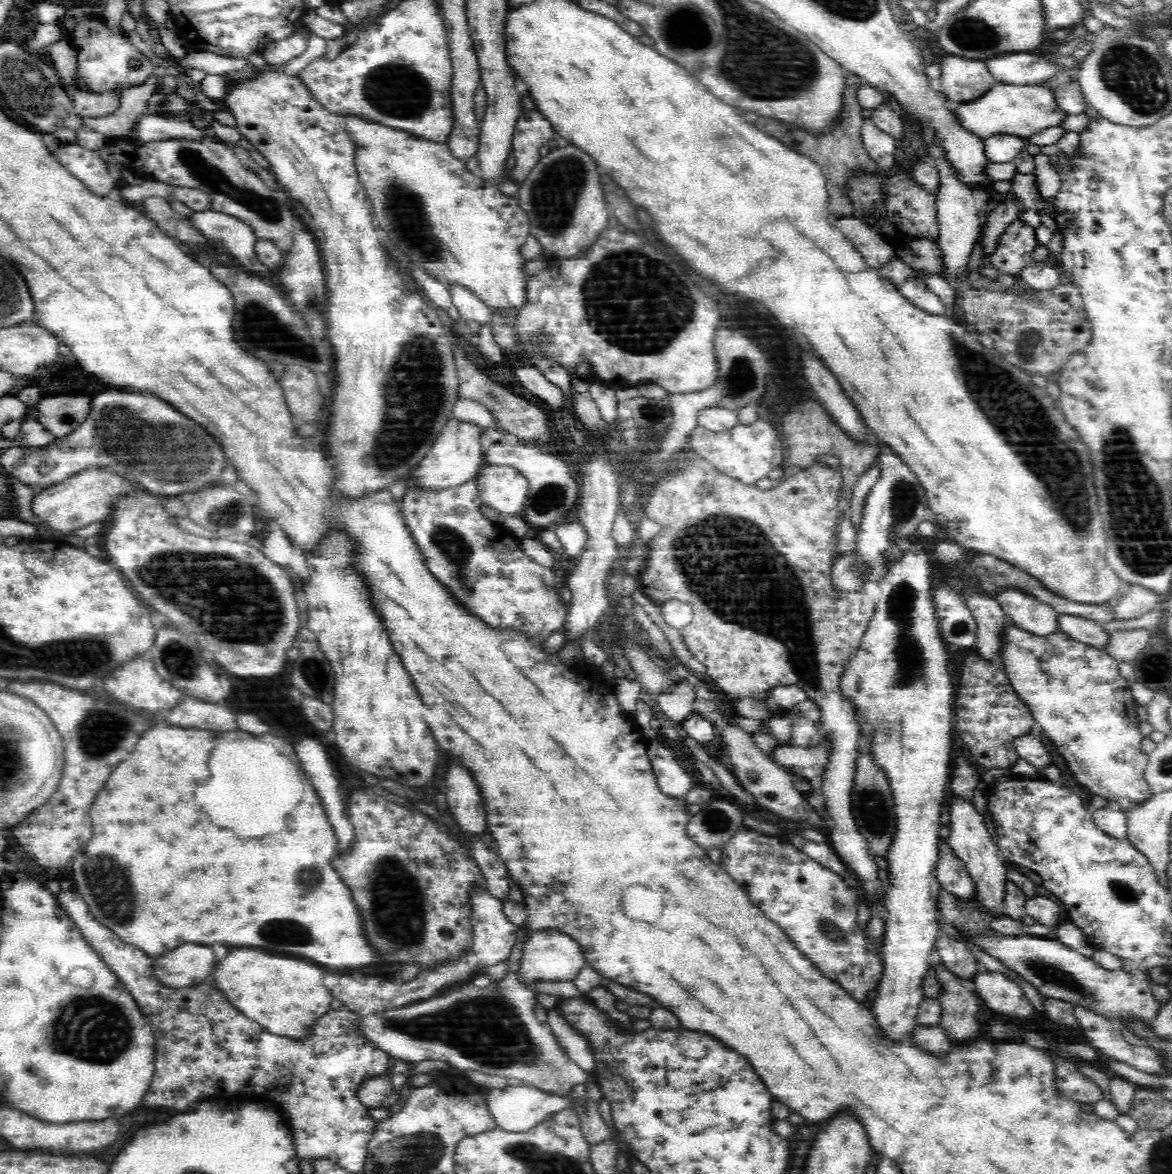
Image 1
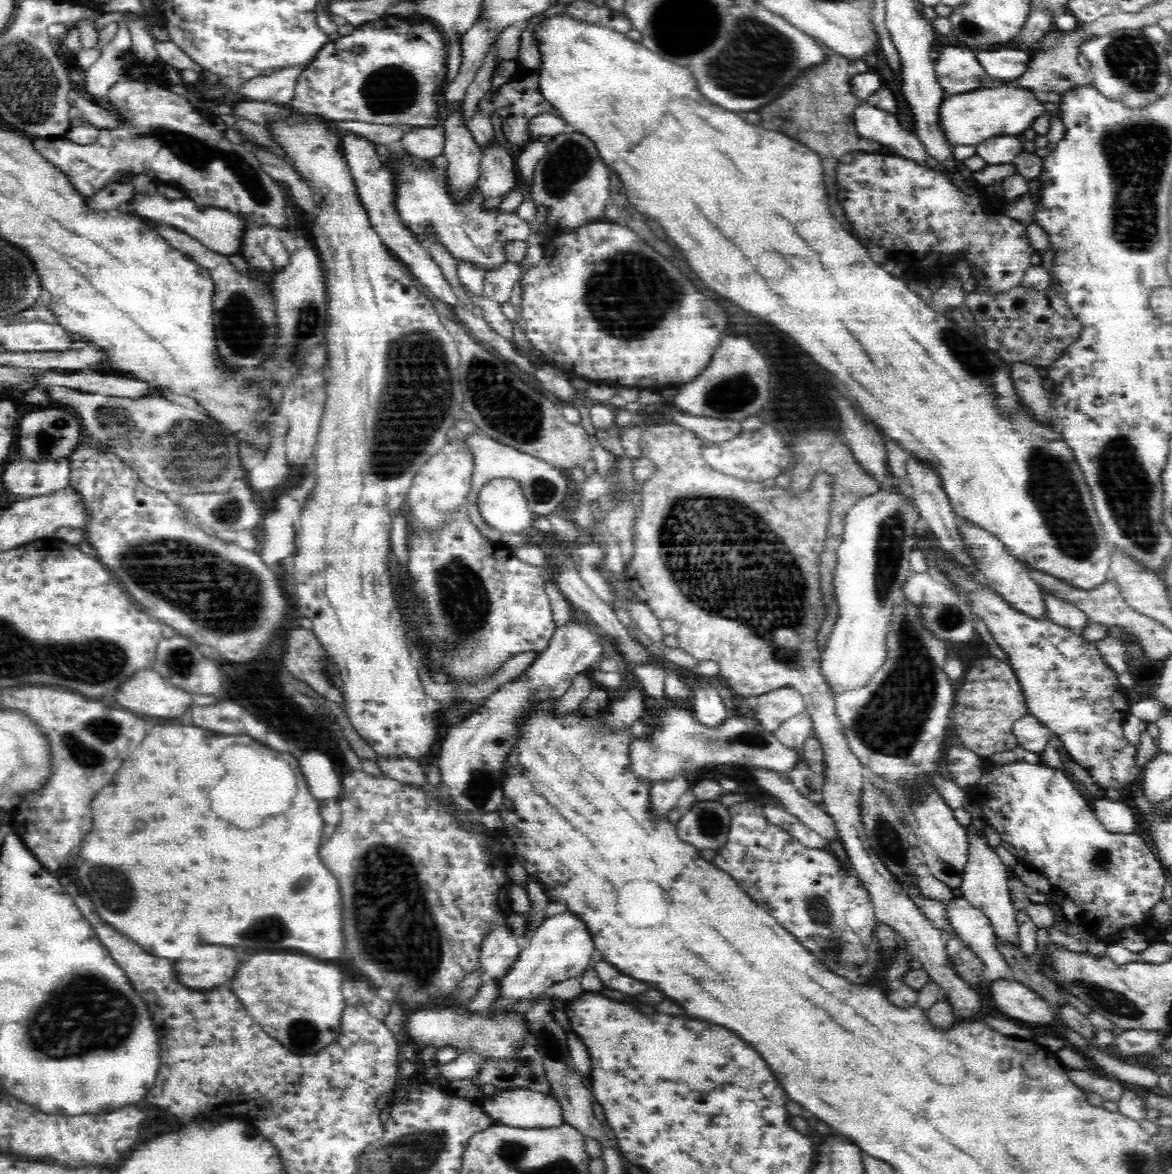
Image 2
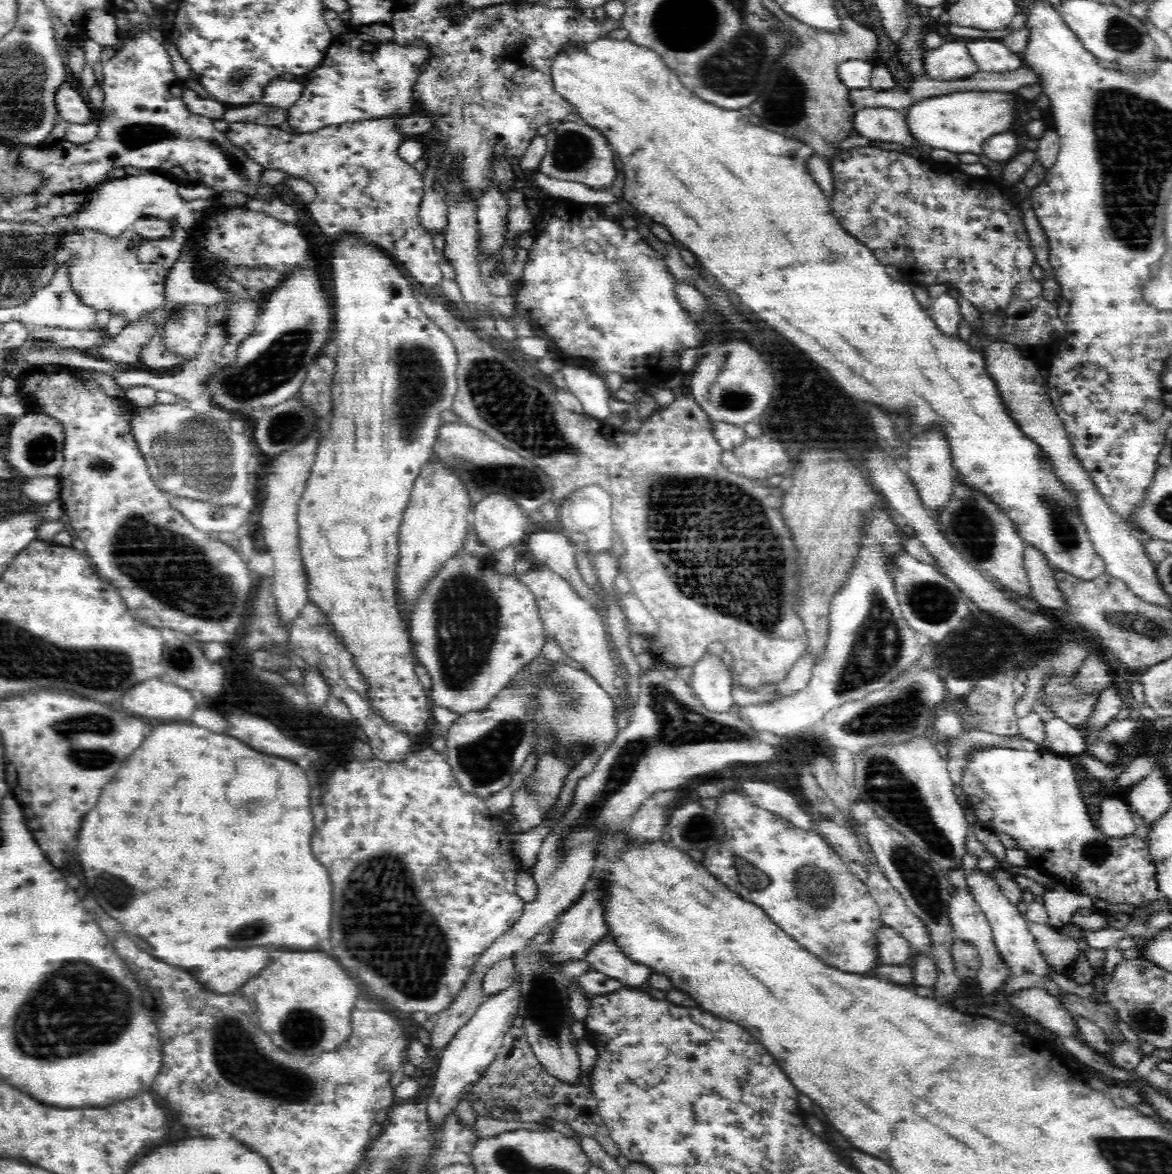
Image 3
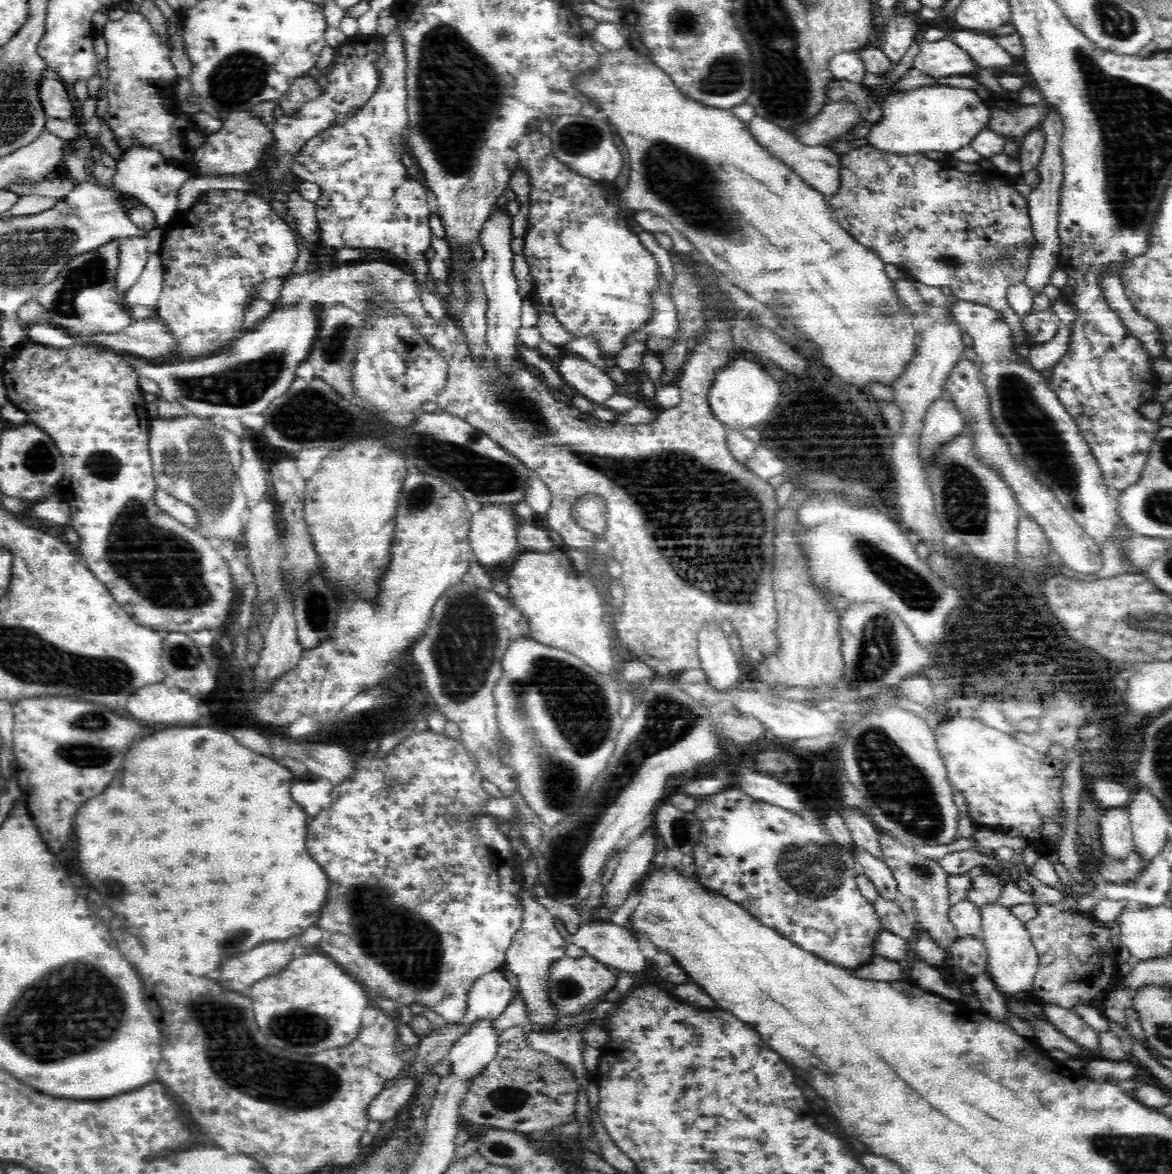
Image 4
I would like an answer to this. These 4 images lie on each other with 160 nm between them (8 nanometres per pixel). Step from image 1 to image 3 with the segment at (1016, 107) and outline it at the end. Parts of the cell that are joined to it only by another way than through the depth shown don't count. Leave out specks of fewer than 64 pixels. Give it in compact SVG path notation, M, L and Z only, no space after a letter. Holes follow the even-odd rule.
M964 91L925 98L905 110L910 134L921 144L943 148L957 154L970 152L981 156L984 140L1004 132L1014 122L1018 98L1008 92Z

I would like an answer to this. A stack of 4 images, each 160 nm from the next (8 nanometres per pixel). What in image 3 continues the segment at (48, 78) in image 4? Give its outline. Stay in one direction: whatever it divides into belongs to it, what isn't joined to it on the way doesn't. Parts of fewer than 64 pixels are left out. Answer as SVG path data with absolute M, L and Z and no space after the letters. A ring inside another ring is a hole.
M67 80L55 94L56 109L65 125L69 123L86 124L94 119L94 112L86 96L79 88Z

